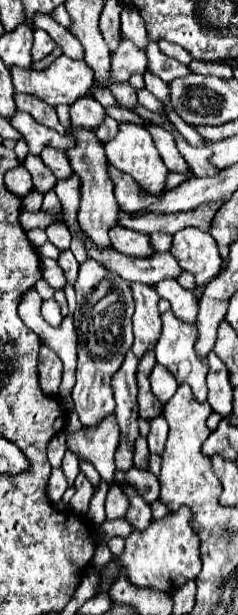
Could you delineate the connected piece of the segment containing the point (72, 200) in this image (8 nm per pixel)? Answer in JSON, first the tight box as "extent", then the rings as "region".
{"extent":[54,175,80,231],"region":[[[72,175],[70,179],[60,179],[56,185],[54,185],[54,191],[58,195],[58,199],[62,201],[62,209],[64,212],[64,220],[68,221],[68,225],[74,227],[74,231],[78,229],[78,223],[76,223],[76,209],[78,209],[78,187],[80,187],[80,181],[76,175]]]}

